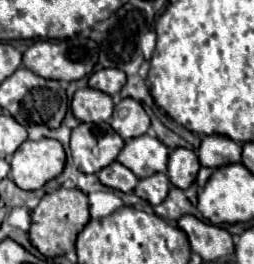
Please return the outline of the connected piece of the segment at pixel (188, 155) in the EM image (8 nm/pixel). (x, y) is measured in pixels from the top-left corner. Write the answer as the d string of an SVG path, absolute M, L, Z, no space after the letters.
M175 148L169 156L167 176L169 176L173 186L177 186L181 190L187 190L197 180L199 168L201 168L201 164L199 164L199 158L193 150Z

